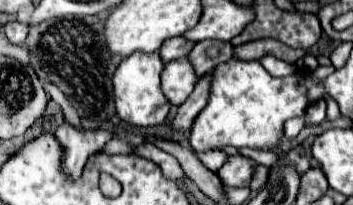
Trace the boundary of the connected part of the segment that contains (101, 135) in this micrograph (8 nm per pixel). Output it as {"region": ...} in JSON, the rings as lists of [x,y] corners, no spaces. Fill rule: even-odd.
{"region":[[[66,120],[56,128],[54,134],[66,150],[66,158],[62,160],[62,170],[72,180],[76,180],[82,174],[82,168],[84,168],[88,156],[94,154],[96,150],[104,148],[104,144],[114,138],[114,132],[74,128]]]}

